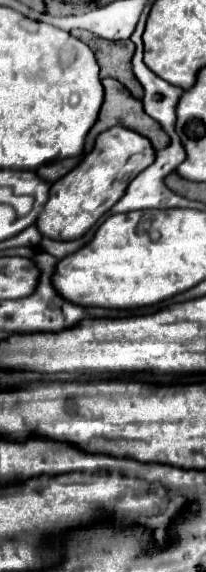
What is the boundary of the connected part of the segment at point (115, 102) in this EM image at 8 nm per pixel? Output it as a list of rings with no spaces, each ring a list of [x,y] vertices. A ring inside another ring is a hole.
[[[105,78],[103,88],[105,88],[105,102],[101,106],[99,120],[87,134],[85,152],[91,150],[91,142],[101,132],[105,132],[117,124],[147,136],[157,146],[157,150],[163,150],[165,146],[169,146],[169,142],[171,142],[169,134],[165,134],[165,130],[151,116],[145,114],[141,100],[133,98],[129,94],[129,90],[125,90],[125,86],[121,86],[121,82],[117,82],[113,78]]]

